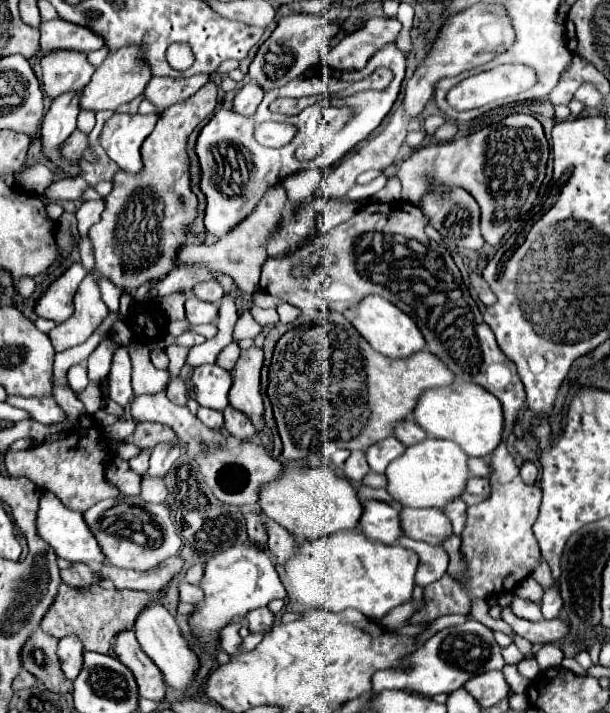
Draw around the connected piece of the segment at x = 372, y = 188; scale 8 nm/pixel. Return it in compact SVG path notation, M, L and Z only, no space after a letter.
M380 175L378 179L374 179L374 181L368 183L368 185L354 185L354 187L350 189L350 193L346 193L344 199L346 199L348 203L354 203L354 201L360 201L360 199L374 197L384 185L386 185L386 177Z

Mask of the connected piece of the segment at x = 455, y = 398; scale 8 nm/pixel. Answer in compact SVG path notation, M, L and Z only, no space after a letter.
M460 379L448 387L424 391L414 409L414 419L430 437L456 441L470 457L490 457L492 451L500 445L504 431L500 401L484 387Z

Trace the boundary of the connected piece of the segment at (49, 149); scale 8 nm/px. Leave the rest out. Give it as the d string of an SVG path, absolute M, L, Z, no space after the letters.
M68 91L58 95L42 121L42 155L68 177L80 175L80 167L62 159L60 145L76 129L76 117L80 113L80 93Z

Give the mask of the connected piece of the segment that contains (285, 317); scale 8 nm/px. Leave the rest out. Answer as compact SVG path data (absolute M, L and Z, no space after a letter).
M284 303L277 307L277 312L280 317L280 321L284 324L292 323L300 314L299 310L288 304Z

